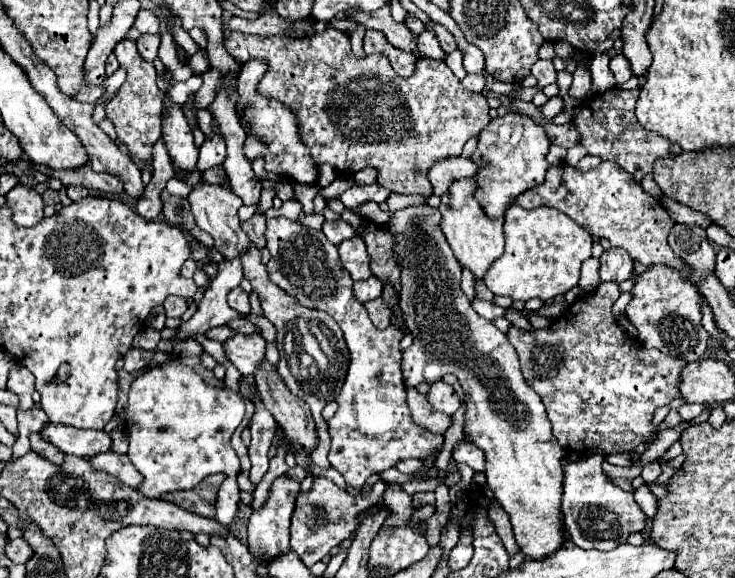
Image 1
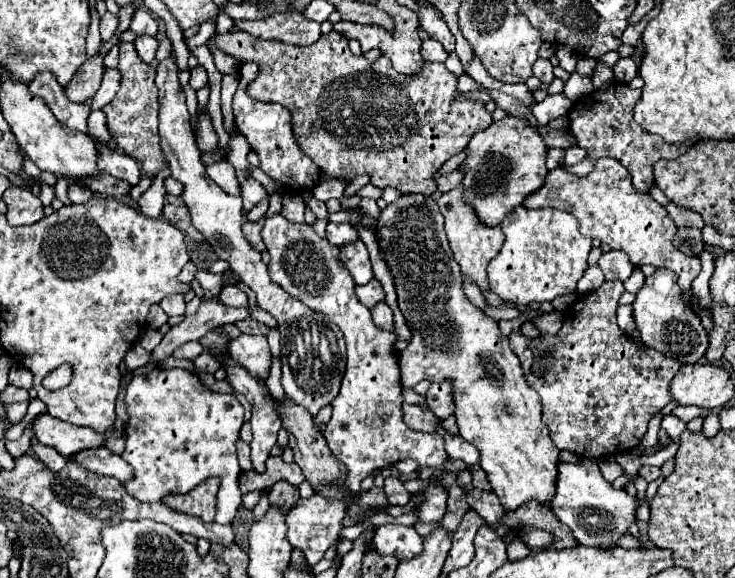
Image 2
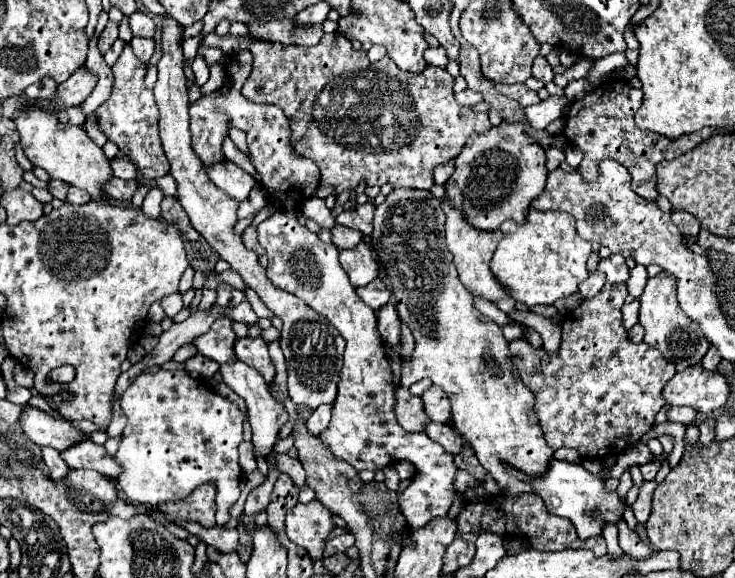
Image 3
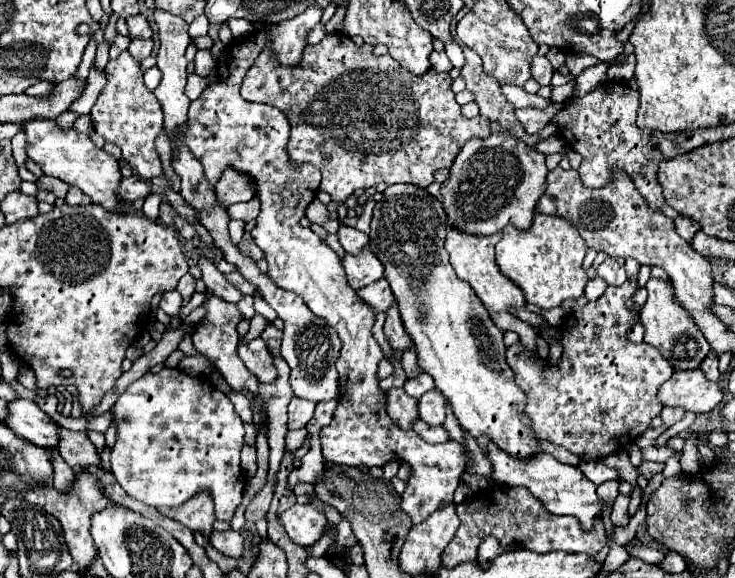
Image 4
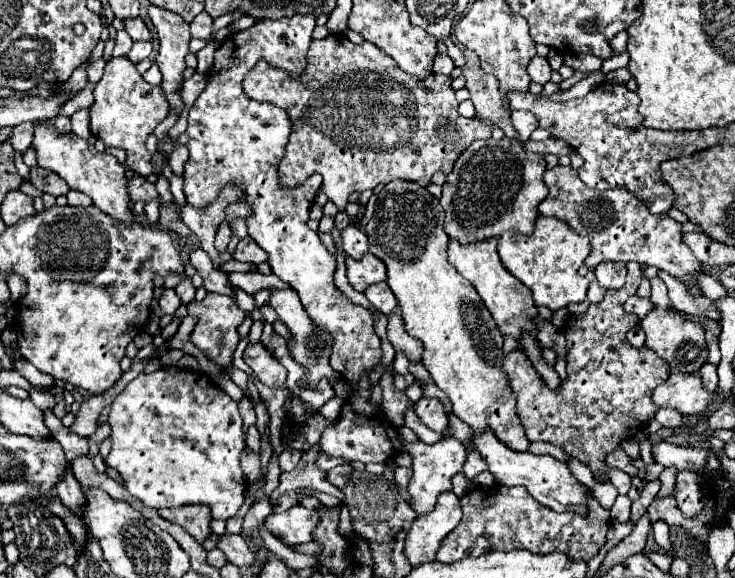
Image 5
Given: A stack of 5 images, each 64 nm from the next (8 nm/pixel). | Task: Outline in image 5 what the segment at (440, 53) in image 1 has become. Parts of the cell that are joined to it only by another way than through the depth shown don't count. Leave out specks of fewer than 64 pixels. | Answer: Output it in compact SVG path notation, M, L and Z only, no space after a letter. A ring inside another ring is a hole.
M438 54L436 60L434 60L434 72L436 74L444 74L444 76L450 76L454 70L454 62L448 54Z

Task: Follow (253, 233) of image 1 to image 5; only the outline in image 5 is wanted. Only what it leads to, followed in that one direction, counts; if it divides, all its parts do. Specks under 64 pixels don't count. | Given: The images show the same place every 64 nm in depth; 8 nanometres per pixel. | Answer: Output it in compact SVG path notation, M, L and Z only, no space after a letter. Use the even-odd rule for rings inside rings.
M244 238L238 242L236 246L236 252L232 254L234 260L240 260L240 262L252 262L252 264L260 264L260 262L268 262L268 254L254 244L252 238Z

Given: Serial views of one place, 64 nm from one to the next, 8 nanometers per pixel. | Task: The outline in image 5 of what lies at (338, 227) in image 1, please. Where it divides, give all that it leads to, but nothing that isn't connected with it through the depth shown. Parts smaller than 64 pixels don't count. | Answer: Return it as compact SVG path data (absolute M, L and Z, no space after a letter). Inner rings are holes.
M352 224L342 230L342 244L344 244L344 252L354 260L360 260L368 252L366 234Z

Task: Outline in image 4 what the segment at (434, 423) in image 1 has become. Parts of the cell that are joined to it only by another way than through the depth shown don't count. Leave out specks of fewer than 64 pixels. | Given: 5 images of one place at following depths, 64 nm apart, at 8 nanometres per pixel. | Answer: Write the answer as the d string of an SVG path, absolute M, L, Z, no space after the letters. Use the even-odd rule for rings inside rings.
M404 388L386 390L386 412L402 430L410 430L412 422L418 418L416 404L418 404L418 400L410 398L404 392Z

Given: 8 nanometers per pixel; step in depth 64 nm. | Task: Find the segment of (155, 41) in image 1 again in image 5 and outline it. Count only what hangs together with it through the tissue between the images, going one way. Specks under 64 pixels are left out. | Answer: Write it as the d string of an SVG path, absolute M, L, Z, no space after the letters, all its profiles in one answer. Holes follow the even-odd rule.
M134 42L132 50L128 52L128 58L130 58L134 64L138 64L138 62L142 62L144 58L148 58L150 52L152 52L152 44L150 44L150 42Z

